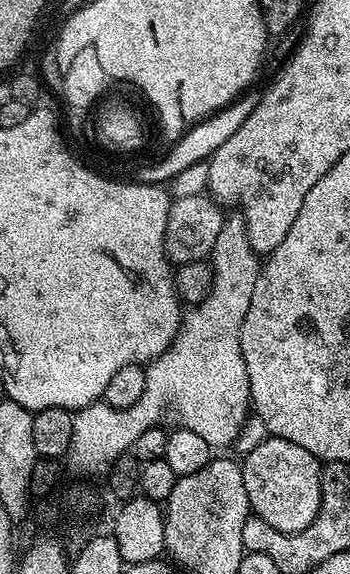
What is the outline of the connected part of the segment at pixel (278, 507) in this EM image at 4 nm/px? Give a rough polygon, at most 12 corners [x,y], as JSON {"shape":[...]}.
{"shape":[[268,436],[242,458],[252,514],[282,533],[317,519],[321,463]]}

